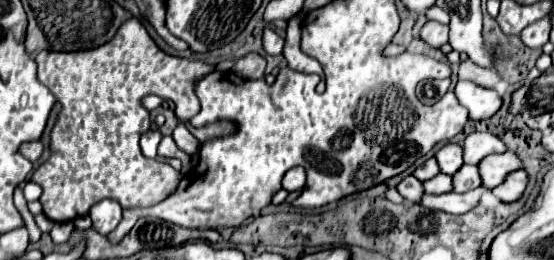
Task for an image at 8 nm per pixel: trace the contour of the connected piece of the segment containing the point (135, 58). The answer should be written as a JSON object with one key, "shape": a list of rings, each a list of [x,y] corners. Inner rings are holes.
{"shape":[[[140,19],[126,21],[118,29],[116,37],[98,49],[76,51],[76,53],[40,51],[36,55],[36,63],[38,63],[38,79],[58,97],[58,103],[62,105],[58,123],[52,129],[52,143],[50,143],[52,155],[44,165],[40,165],[32,173],[32,181],[42,185],[44,189],[40,203],[44,207],[46,217],[50,217],[56,223],[84,217],[88,215],[90,207],[102,199],[114,199],[124,209],[150,207],[164,201],[164,197],[170,197],[176,191],[182,173],[174,171],[166,163],[158,163],[156,159],[146,159],[140,151],[138,141],[152,125],[150,111],[146,111],[142,99],[152,93],[160,95],[162,99],[170,99],[178,109],[178,121],[190,121],[200,111],[200,103],[194,97],[194,83],[202,75],[212,73],[214,71],[212,65],[164,53],[152,41]]]}

